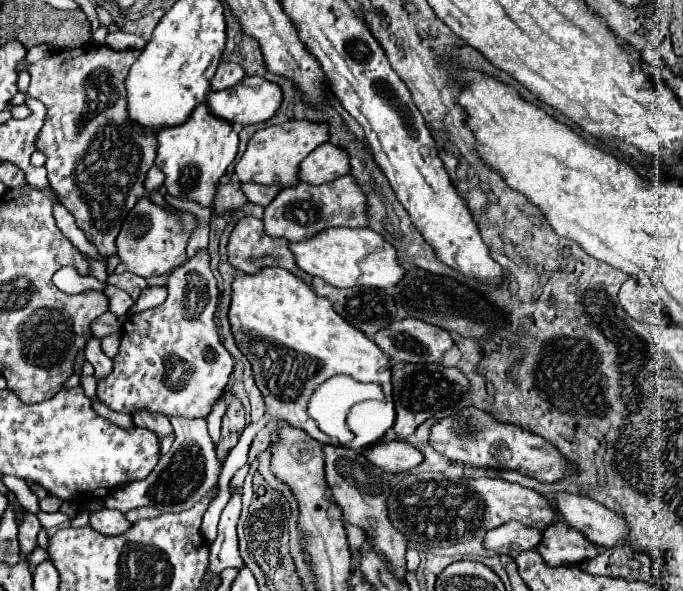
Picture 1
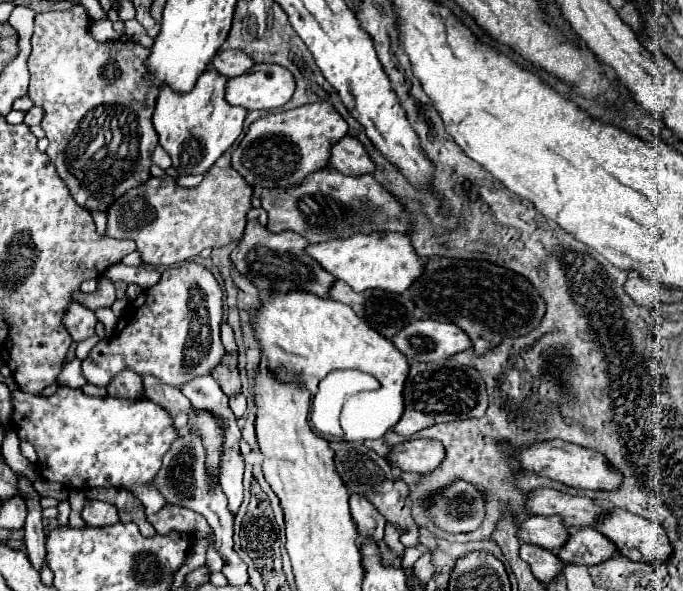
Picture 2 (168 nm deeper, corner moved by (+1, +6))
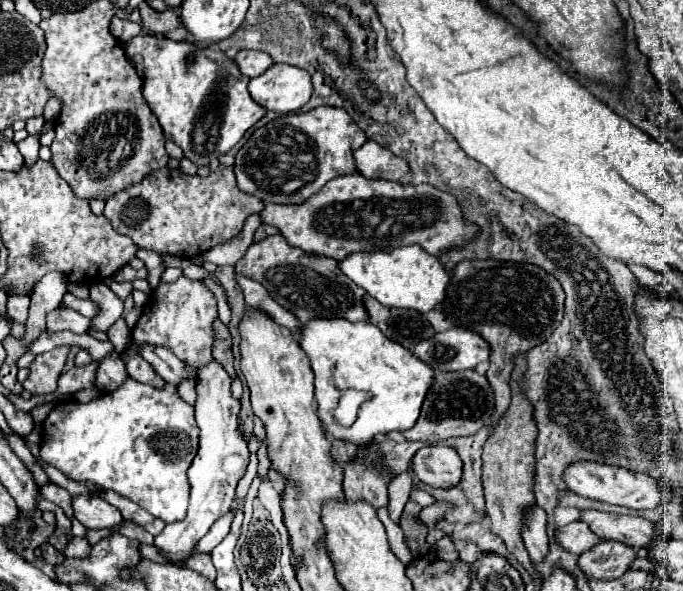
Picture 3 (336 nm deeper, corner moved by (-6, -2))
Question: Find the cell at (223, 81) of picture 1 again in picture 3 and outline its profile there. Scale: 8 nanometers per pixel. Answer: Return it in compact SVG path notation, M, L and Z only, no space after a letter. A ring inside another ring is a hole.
M242 50L236 54L234 62L238 64L238 68L242 70L244 76L248 78L256 78L258 74L262 74L266 68L270 68L272 58L268 54L256 52L256 50Z

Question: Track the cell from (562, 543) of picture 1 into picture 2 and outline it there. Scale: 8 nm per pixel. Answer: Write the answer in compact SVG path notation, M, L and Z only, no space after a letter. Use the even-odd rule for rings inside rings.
M569 528L571 536L559 550L559 558L565 564L599 564L611 558L617 548L595 528Z

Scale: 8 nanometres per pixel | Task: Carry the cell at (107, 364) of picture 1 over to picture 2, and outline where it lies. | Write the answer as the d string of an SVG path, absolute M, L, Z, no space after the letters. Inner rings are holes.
M71 302L71 306L67 306L67 314L63 316L63 324L67 326L67 332L73 336L73 340L81 342L95 334L97 318L91 310L83 308L77 302Z

